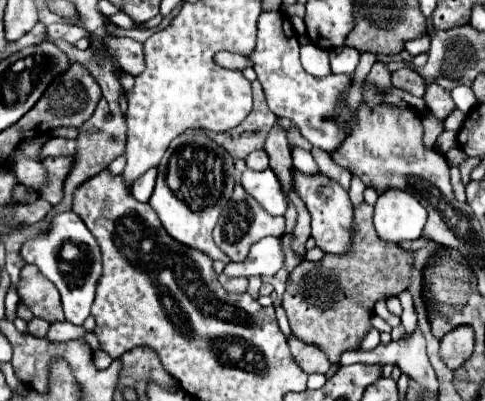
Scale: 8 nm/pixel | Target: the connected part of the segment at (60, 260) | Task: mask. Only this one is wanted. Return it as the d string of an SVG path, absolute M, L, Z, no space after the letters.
M72 211L58 213L54 221L50 223L48 233L28 241L22 247L22 257L26 263L36 265L56 285L62 297L66 319L74 325L82 325L84 319L90 315L96 285L102 273L102 259L100 259L98 243L92 237L92 233L86 229L82 219Z

